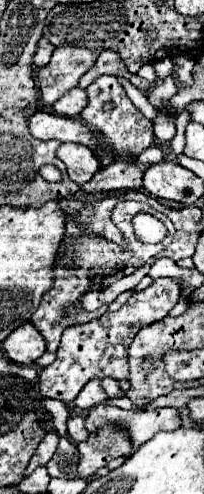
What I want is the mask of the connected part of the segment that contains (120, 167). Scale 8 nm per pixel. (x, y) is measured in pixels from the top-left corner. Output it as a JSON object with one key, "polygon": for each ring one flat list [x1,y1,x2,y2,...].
{"polygon":[[116,160,110,166,102,168,94,174,94,178,80,186,86,194,100,194,100,192,116,192,116,190,138,190,142,188,142,174,148,166,130,162,130,160]]}

